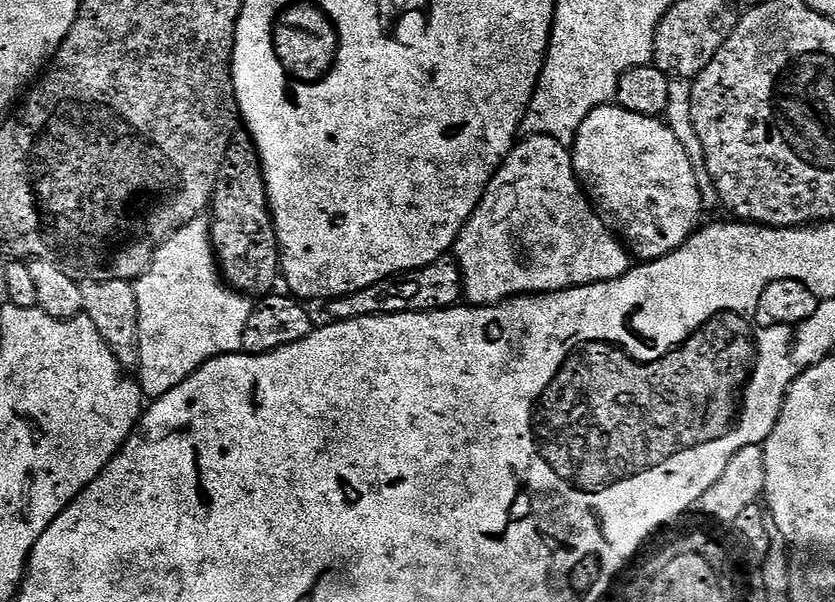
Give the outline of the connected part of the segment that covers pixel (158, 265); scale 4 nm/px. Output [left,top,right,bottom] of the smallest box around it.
[135,218,252,398]

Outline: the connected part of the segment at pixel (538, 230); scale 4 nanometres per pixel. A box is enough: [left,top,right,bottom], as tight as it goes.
[454,136,630,305]

